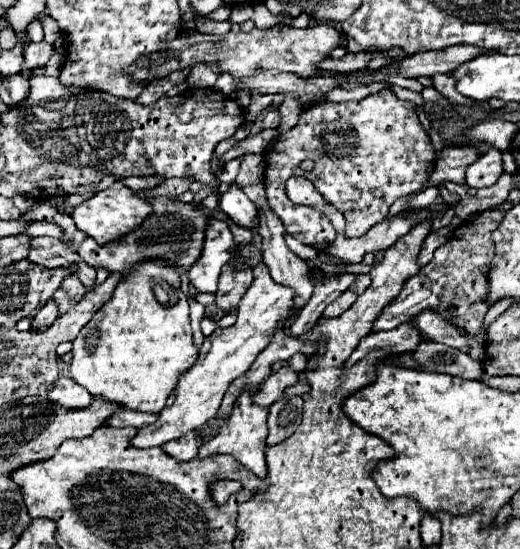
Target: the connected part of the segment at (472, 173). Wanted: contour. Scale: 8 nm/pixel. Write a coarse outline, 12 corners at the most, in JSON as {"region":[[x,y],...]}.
{"region":[[490,147],[466,169],[470,187],[490,187],[502,173],[502,151]]}

